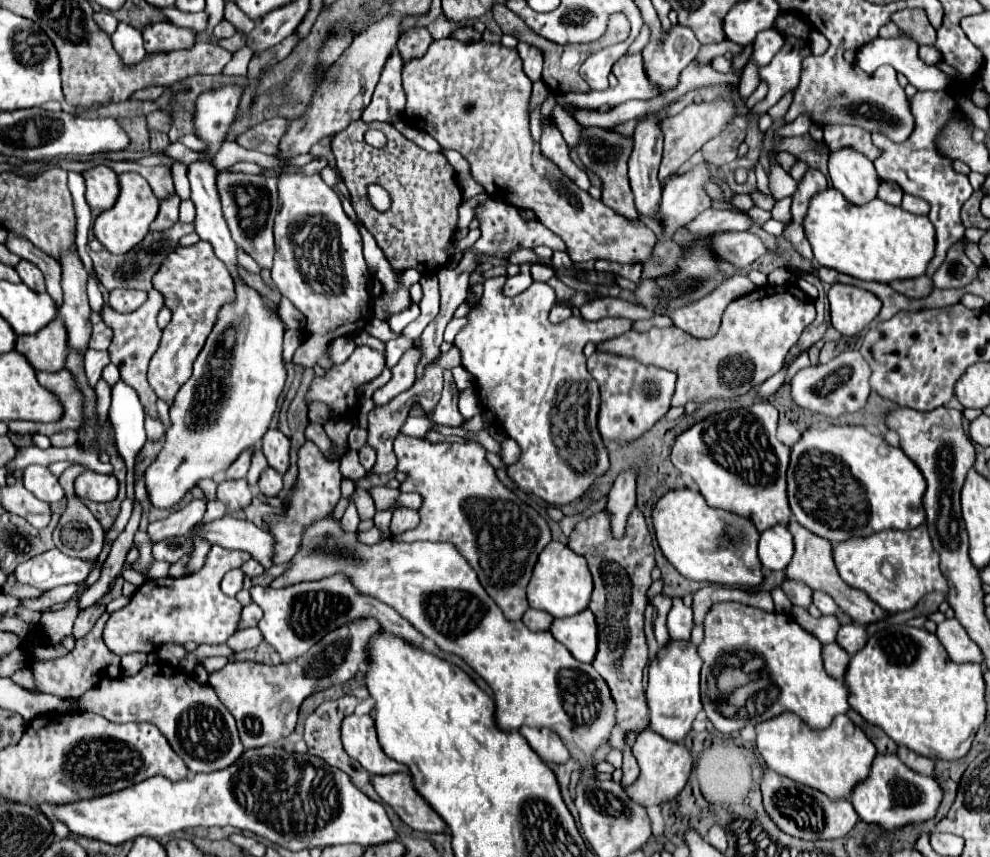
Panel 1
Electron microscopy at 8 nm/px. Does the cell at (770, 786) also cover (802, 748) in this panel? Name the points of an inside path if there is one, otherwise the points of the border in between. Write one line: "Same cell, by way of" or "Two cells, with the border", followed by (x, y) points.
Two cells, with the border (766, 768), (771, 768), (783, 777), (788, 777), (797, 783), (802, 783), (815, 791), (820, 791), (831, 801), (850, 800)

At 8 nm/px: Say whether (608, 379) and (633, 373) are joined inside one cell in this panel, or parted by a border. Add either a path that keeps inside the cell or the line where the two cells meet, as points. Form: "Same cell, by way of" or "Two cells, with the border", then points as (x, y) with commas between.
Same cell, by way of (621, 376)

